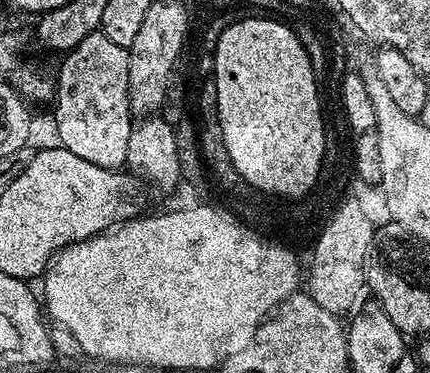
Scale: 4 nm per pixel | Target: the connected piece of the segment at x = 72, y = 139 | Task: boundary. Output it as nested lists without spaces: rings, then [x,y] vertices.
[[[101,31],[90,34],[63,57],[60,72],[55,73],[56,136],[59,147],[94,162],[94,166],[123,169],[128,163],[126,149],[130,146],[130,134],[134,127],[134,113],[128,101],[128,49],[110,42]]]

